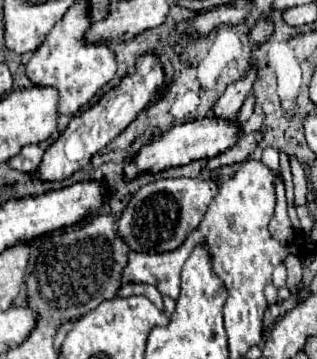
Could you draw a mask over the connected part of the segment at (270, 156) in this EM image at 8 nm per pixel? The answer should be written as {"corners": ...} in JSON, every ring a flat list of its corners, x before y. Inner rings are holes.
{"corners":[[266,148,263,151,261,161,267,165,275,175,278,175,280,164,279,164,279,152,273,148]]}

